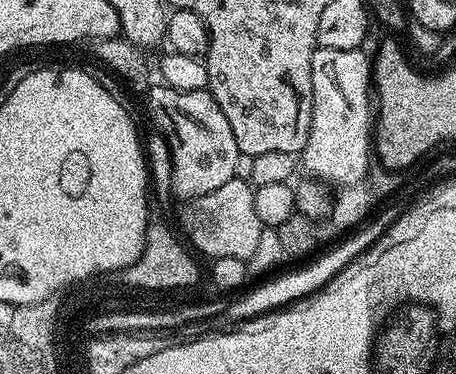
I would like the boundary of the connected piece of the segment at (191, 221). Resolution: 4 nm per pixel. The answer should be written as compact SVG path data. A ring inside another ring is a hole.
M233 179L222 183L218 191L210 195L193 197L184 209L184 229L188 237L208 256L233 257L247 262L250 255L258 248L258 235L262 228L258 214L254 212L253 186L244 179Z

